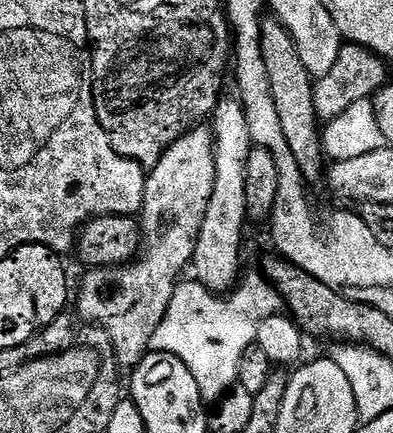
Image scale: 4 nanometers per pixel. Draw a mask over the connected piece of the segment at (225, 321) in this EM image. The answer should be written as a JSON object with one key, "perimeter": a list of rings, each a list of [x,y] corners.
{"perimeter":[[[240,285],[228,295],[214,295],[196,288],[178,288],[149,340],[148,348],[152,352],[164,353],[184,365],[200,400],[202,397],[205,403],[212,403],[230,392],[241,361],[254,344],[257,326],[267,317],[265,296],[271,293],[270,288],[267,285]]]}

